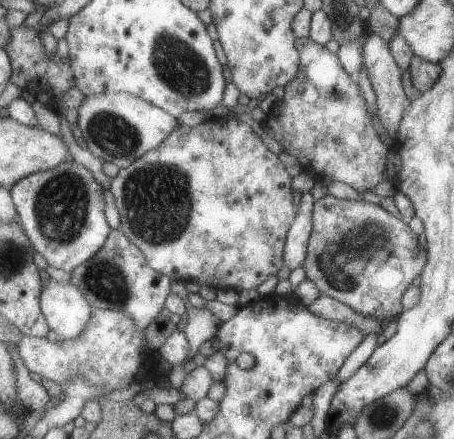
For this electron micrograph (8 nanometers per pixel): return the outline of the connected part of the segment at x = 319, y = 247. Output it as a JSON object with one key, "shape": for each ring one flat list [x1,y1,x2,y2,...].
{"shape":[[328,194,320,199,315,200,313,203,313,209,311,209,311,235,307,240,307,249,305,252,305,259,303,260,303,269,305,277,315,285,317,291,321,295,327,295,336,299,339,303,347,305,349,309,353,309,355,313,359,315,365,315,365,317,373,317,378,319,379,323,387,322,388,320,395,319,402,311,402,305,400,303,403,292,411,285,411,281,415,277,421,275,425,263,427,263,427,251,426,248,421,248,418,244,418,239,415,233,409,228,406,221,399,220,397,217,391,216,381,206,363,201,353,200,338,200]]}

